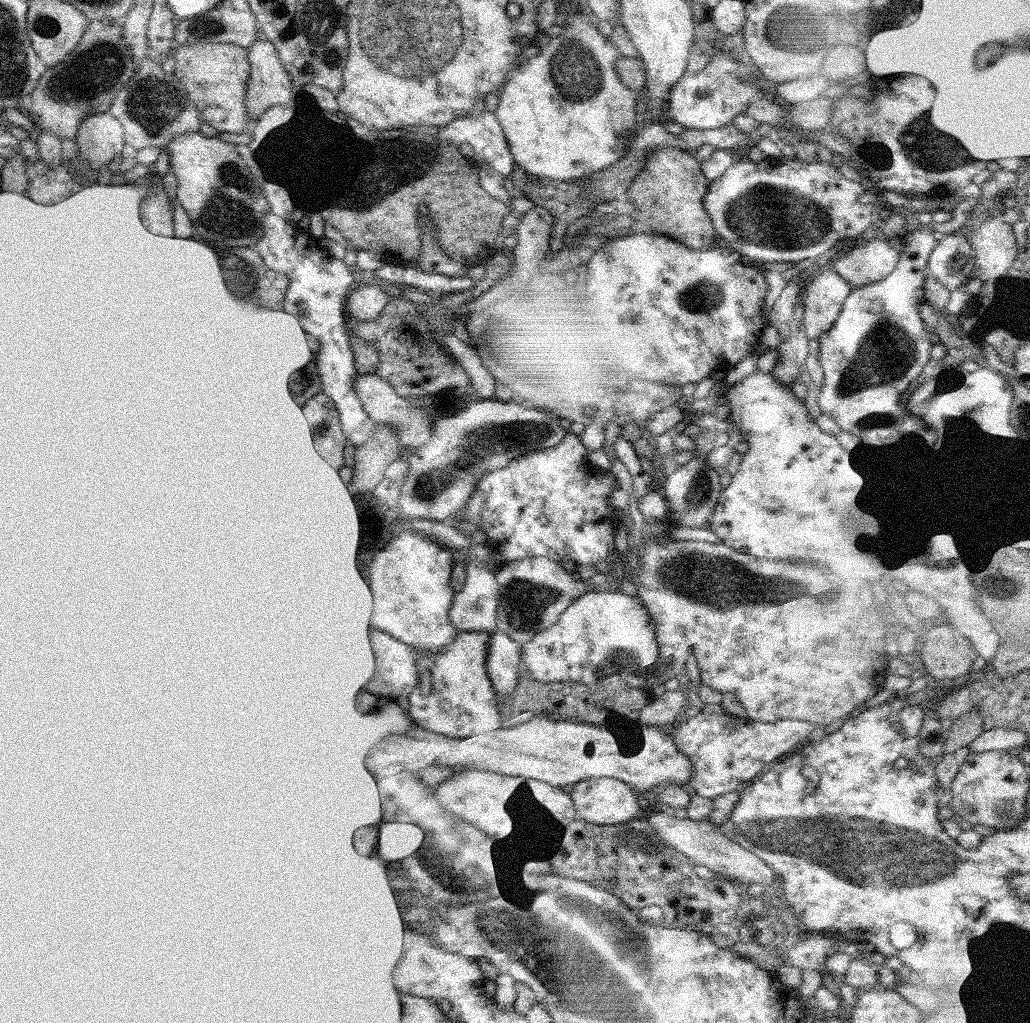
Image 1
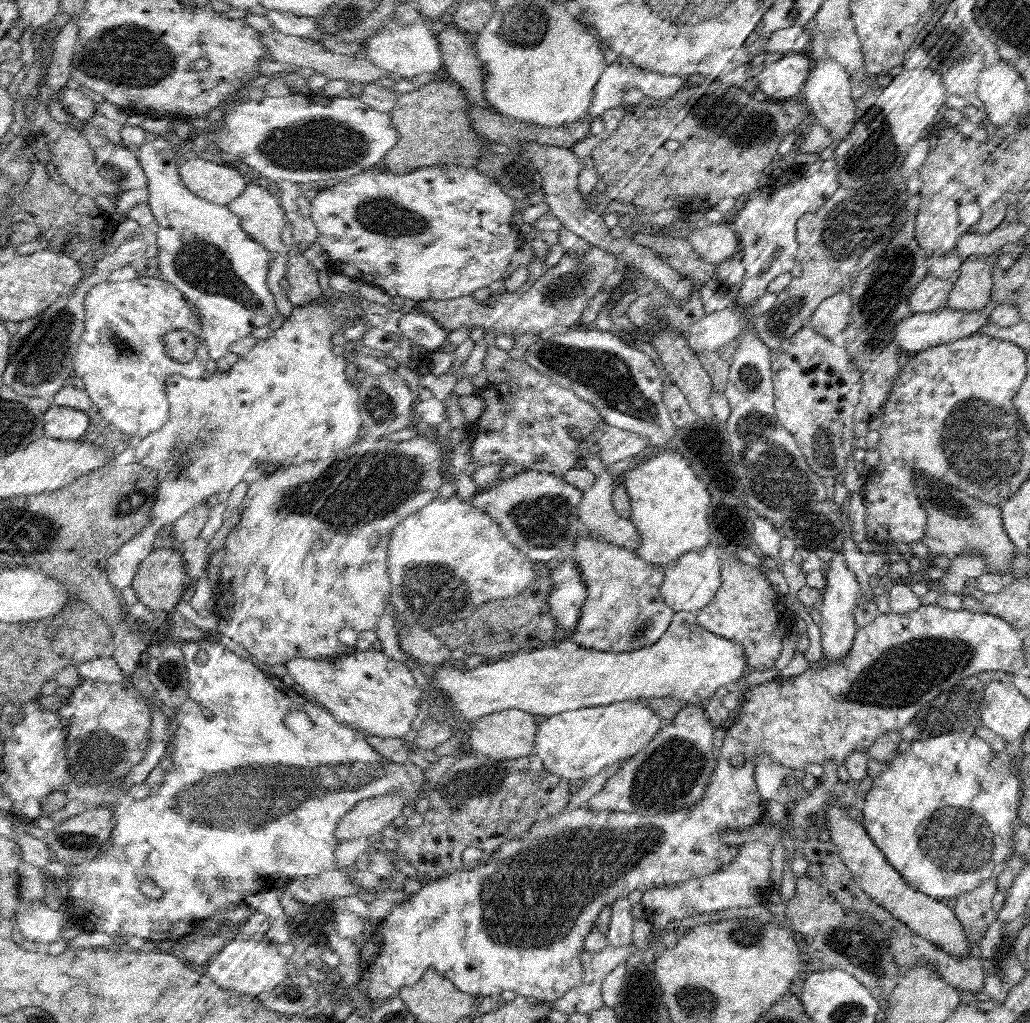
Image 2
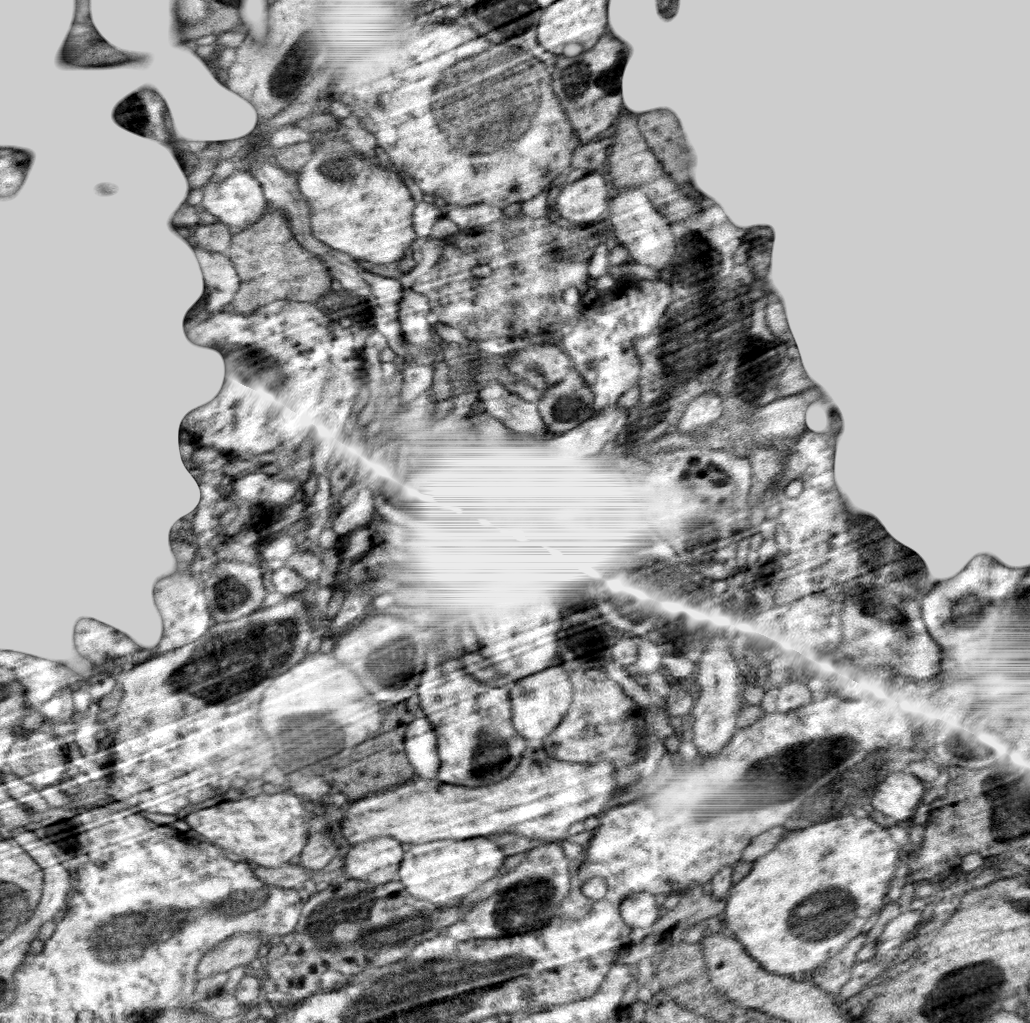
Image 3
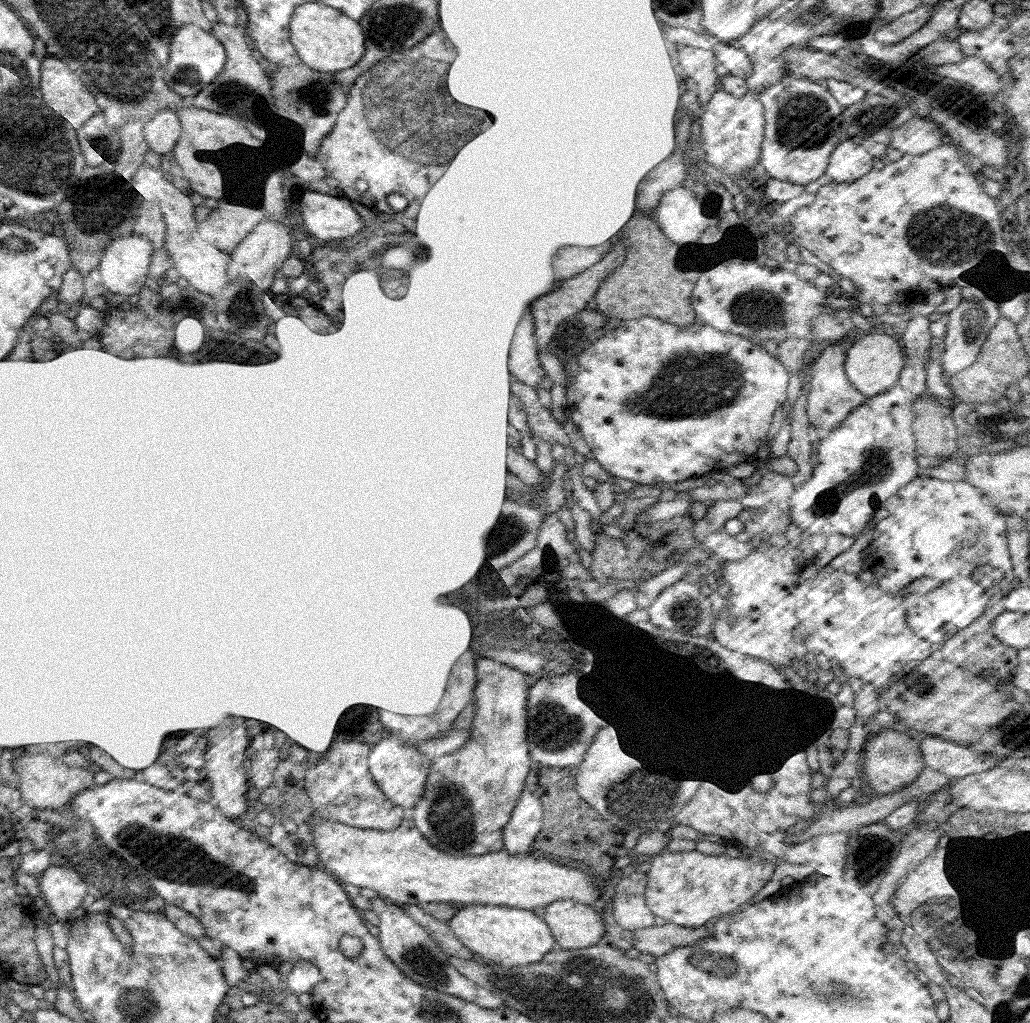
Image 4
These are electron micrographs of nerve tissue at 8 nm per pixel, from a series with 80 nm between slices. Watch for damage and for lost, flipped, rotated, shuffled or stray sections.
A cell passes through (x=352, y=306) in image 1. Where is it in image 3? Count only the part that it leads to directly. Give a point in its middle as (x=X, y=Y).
(x=542, y=368)

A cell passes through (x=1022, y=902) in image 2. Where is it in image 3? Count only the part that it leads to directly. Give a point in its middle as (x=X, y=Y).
(x=899, y=926)

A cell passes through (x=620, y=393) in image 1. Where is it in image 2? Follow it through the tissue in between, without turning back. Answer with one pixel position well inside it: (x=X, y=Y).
(x=556, y=299)

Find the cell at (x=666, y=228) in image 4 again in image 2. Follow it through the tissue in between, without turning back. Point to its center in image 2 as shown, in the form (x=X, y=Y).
(x=409, y=50)

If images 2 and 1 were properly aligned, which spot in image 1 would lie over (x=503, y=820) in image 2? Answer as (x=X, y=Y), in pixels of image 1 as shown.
(x=613, y=880)

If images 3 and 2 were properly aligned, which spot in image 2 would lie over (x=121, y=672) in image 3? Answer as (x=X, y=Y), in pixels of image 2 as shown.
(x=261, y=479)

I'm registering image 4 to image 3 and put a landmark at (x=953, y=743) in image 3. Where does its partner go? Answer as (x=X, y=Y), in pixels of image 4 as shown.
(x=8, y=833)

